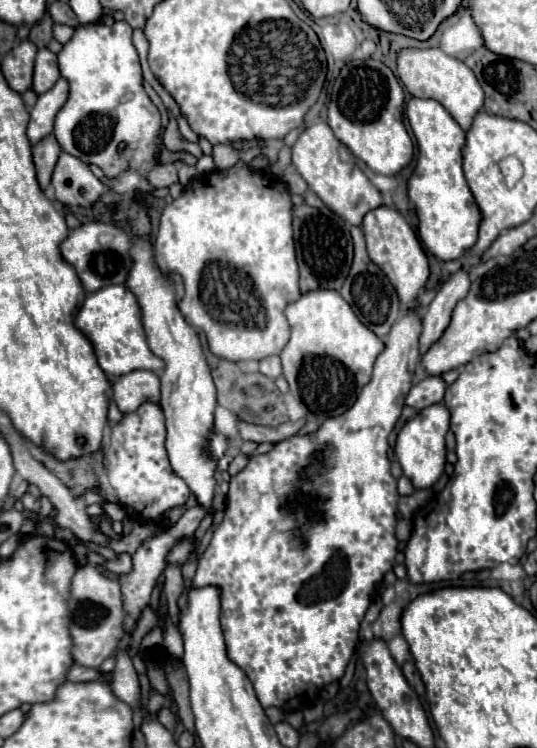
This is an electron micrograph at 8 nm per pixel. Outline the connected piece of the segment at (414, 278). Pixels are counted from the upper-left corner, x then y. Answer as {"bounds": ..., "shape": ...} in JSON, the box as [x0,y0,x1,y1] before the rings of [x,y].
{"bounds":[362,205,430,311],"shape":[[[386,205],[370,211],[364,217],[362,229],[364,229],[366,247],[368,247],[368,255],[370,255],[372,263],[382,267],[382,271],[386,273],[386,277],[390,279],[390,283],[394,283],[394,289],[398,291],[400,309],[406,309],[406,311],[414,309],[416,311],[420,307],[418,293],[426,285],[428,275],[430,275],[428,259],[426,259],[426,253],[416,239],[416,233],[410,229],[406,219],[398,211],[386,207]]]}

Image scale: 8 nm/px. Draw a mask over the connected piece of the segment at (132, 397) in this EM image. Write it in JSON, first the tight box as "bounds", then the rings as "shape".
{"bounds":[112,371,160,413],"shape":[[[132,371],[112,383],[112,397],[122,413],[136,411],[142,403],[160,401],[160,379],[152,371]]]}

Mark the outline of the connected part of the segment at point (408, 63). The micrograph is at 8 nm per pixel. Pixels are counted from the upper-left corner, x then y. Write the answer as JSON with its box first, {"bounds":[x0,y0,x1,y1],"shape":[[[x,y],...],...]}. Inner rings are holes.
{"bounds":[398,49,484,131],"shape":[[[404,49],[398,55],[398,79],[402,85],[420,99],[436,99],[468,131],[476,113],[484,107],[484,91],[476,75],[458,59],[446,55],[442,49]]]}

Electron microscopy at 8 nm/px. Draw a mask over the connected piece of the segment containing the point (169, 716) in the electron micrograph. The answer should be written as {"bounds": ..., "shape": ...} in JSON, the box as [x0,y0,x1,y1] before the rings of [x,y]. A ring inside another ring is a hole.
{"bounds":[158,707,176,731],"shape":[[[164,707],[160,713],[158,713],[158,721],[168,729],[168,731],[174,731],[176,729],[176,715],[168,709],[168,707]]]}

